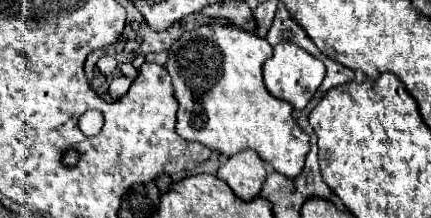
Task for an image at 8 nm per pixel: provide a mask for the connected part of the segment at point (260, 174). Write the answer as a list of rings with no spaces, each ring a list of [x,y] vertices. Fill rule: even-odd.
[[[242,150],[236,156],[230,156],[226,164],[220,166],[216,176],[224,180],[240,200],[250,202],[260,194],[266,180],[266,170],[254,150]]]

